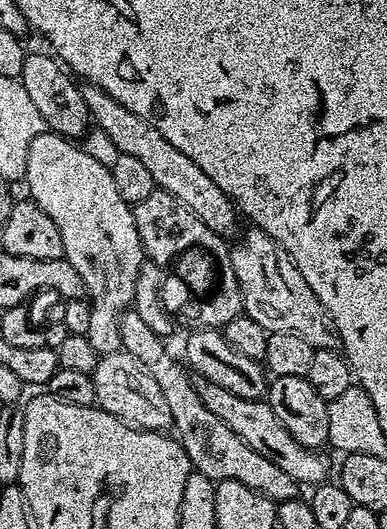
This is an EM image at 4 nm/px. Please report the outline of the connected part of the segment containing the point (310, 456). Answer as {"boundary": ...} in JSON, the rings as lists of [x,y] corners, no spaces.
{"boundary":[[[194,376],[192,383],[199,399],[203,399],[203,407],[207,407],[207,411],[212,411],[218,419],[223,419],[223,423],[227,423],[227,427],[231,427],[231,431],[235,431],[235,435],[239,435],[239,439],[247,443],[247,447],[259,451],[263,459],[268,459],[275,463],[275,467],[287,471],[287,475],[291,475],[291,479],[295,479],[298,486],[316,487],[330,480],[329,461],[324,457],[324,452],[300,445],[291,435],[291,431],[287,431],[287,427],[279,423],[268,400],[243,399],[243,395],[235,395],[235,391],[227,391],[227,387],[219,387],[219,383],[211,383],[211,379],[206,377]]]}

